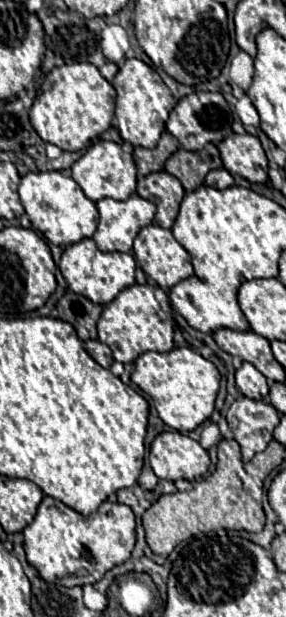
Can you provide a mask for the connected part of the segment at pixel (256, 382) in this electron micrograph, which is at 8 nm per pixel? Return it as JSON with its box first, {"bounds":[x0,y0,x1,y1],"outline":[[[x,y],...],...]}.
{"bounds":[236,363,268,401],"outline":[[[242,363],[236,371],[236,387],[248,399],[268,401],[268,381],[252,363]]]}

